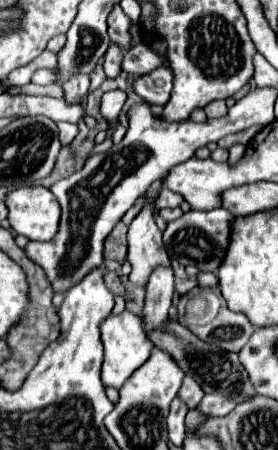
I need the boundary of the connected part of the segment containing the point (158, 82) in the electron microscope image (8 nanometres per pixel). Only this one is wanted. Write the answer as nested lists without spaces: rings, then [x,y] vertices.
[[[164,62],[160,68],[136,78],[132,82],[134,92],[142,96],[150,104],[164,106],[170,100],[172,92],[172,68],[168,62]]]

